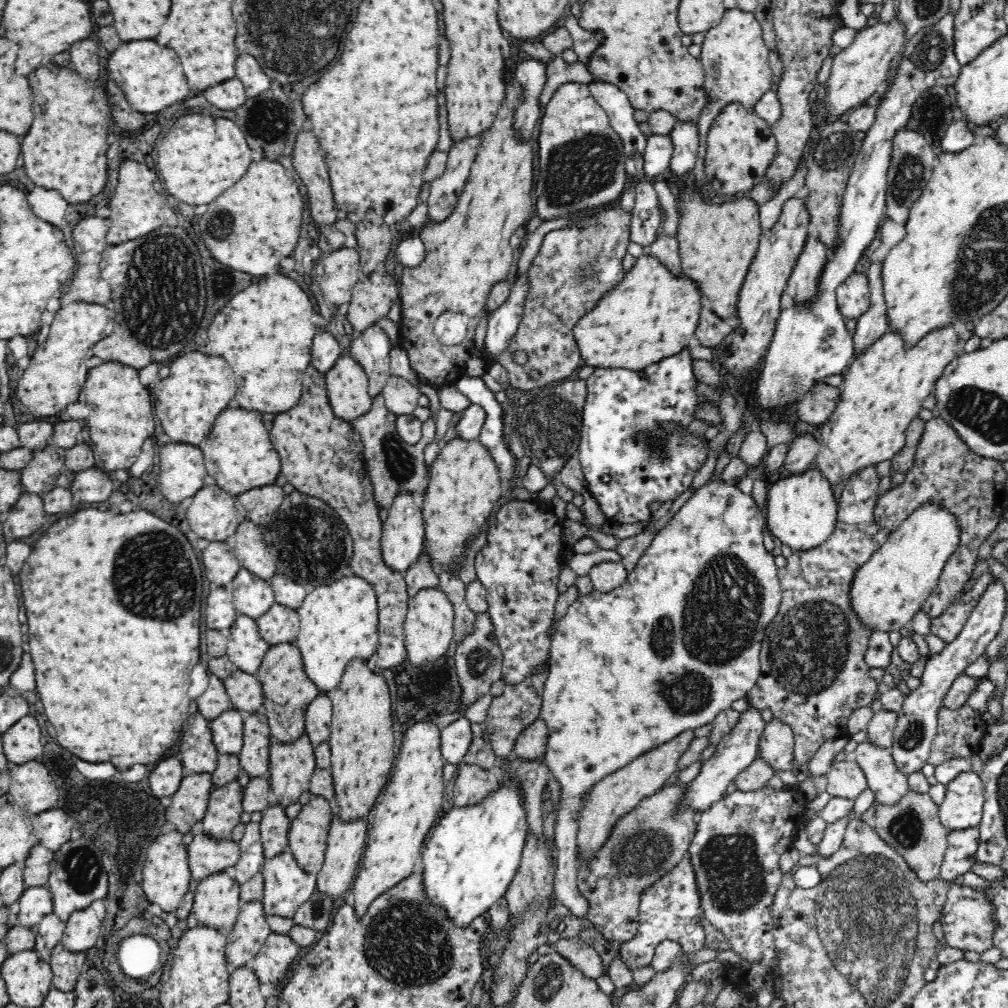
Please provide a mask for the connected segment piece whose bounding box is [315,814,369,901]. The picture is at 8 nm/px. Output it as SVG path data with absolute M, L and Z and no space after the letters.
M337 814L333 815L327 838L327 849L325 861L323 862L320 872L317 872L317 889L321 894L328 896L332 901L344 896L344 892L348 890L356 878L358 866L360 866L360 858L362 851L365 849L367 842L368 828L366 827L366 817L356 818L350 822L342 822Z

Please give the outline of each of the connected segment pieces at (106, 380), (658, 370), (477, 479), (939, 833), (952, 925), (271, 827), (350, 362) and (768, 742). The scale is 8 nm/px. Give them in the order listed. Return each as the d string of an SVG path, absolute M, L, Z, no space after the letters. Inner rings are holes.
M106 362L88 372L84 386L86 404L94 406L94 412L88 416L90 436L94 450L100 454L104 470L126 470L130 468L144 444L146 438L154 434L156 422L152 420L152 400L150 392L140 384L138 370L124 364Z
M683 348L678 354L674 356L668 356L656 362L644 369L638 371L630 370L628 368L598 368L594 369L593 373L585 380L587 384L587 396L584 404L584 409L581 414L581 436L577 450L577 457L580 461L589 493L598 501L601 511L607 516L608 520L612 522L619 522L620 524L634 524L634 522L646 522L648 518L651 518L652 511L650 511L650 504L652 502L658 502L658 504L664 504L668 500L676 500L682 492L686 492L690 486L692 486L692 480L694 476L698 474L698 470L704 466L706 462L706 456L710 452L710 439L711 435L705 434L702 440L696 436L696 432L690 432L690 424L694 422L694 415L699 410L698 388L699 381L694 375L692 369L692 356L690 355L690 348ZM662 422L669 422L673 426L671 433L666 433L662 429Z
M457 436L440 450L440 454L436 456L429 468L429 483L425 490L421 510L425 526L423 552L429 556L434 570L459 572L460 564L464 562L472 540L480 534L484 522L492 514L494 504L503 496L504 485L500 480L497 464L478 438L462 440Z
M908 789L896 804L877 803L872 827L884 842L904 857L918 879L931 881L939 876L946 846L948 846L949 830L940 821L939 806L932 801L929 793L916 793Z
M952 883L947 893L946 904L939 920L944 932L945 944L957 948L960 954L974 950L982 953L992 948L992 938L998 922L994 921L994 907L986 894L970 886Z
M272 801L268 808L262 811L262 819L259 823L266 859L274 858L276 854L288 849L291 820L286 816L284 808Z
M343 355L325 374L327 397L336 417L352 422L372 407L365 370L351 357Z
M777 718L766 722L759 740L760 758L775 771L788 770L788 772L801 774L802 768L795 763L794 746L794 733L788 724L784 724Z

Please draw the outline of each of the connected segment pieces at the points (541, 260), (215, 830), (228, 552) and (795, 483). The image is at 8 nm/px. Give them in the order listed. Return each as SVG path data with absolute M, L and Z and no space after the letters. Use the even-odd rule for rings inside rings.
M620 200L609 204L608 210L602 210L589 217L577 218L571 227L561 230L552 230L543 236L539 252L530 266L528 274L529 287L524 299L522 320L518 325L514 338L510 340L508 348L498 356L498 362L502 363L509 372L508 381L514 388L528 392L538 391L545 386L550 386L554 381L564 380L580 366L580 352L576 348L572 328L584 316L584 312L592 310L596 306L596 300L604 296L602 290L610 290L624 279L623 258L627 253L626 248L630 244L631 213L622 210ZM522 350L526 352L528 360L524 364L514 361L514 352ZM530 372L538 372L539 378L530 378Z
M236 780L214 787L202 818L203 832L216 840L230 840L232 829L240 824L243 812L243 786Z
M210 541L208 544L202 556L206 578L210 580L213 587L231 587L232 578L242 567L234 554L231 541Z
M814 466L805 470L800 475L787 475L783 479L773 479L768 485L768 492L765 504L766 527L773 536L778 537L782 544L787 544L793 551L807 551L820 546L830 538L830 534L836 528L838 522L839 503L834 496L834 488L830 481L822 475L820 469Z

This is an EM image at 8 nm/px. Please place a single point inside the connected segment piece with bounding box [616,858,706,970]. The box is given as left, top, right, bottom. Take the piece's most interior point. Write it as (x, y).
(670, 908)

